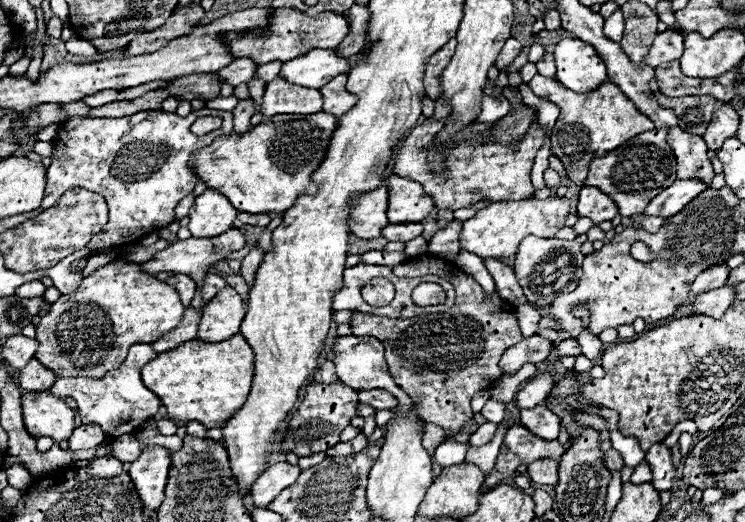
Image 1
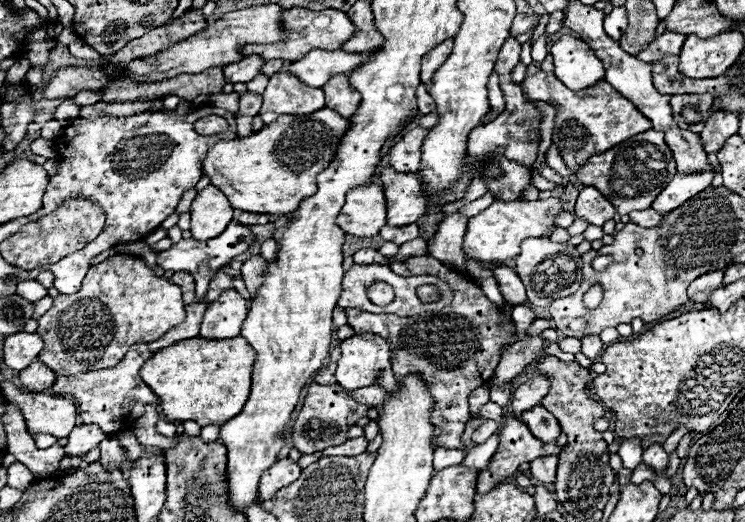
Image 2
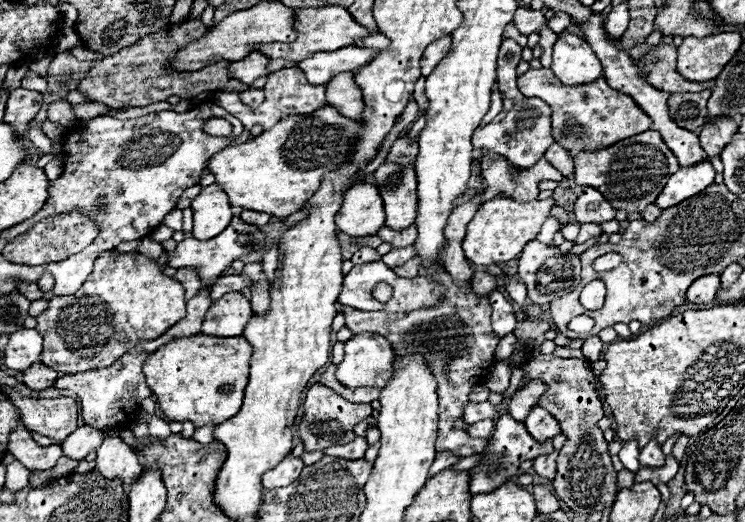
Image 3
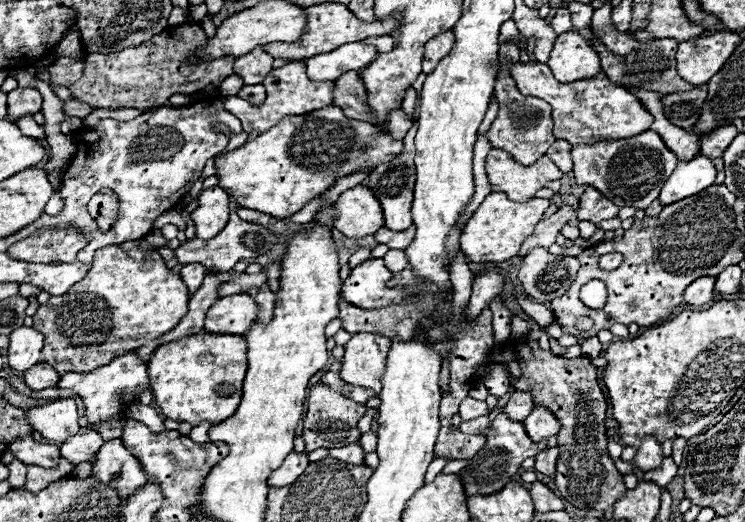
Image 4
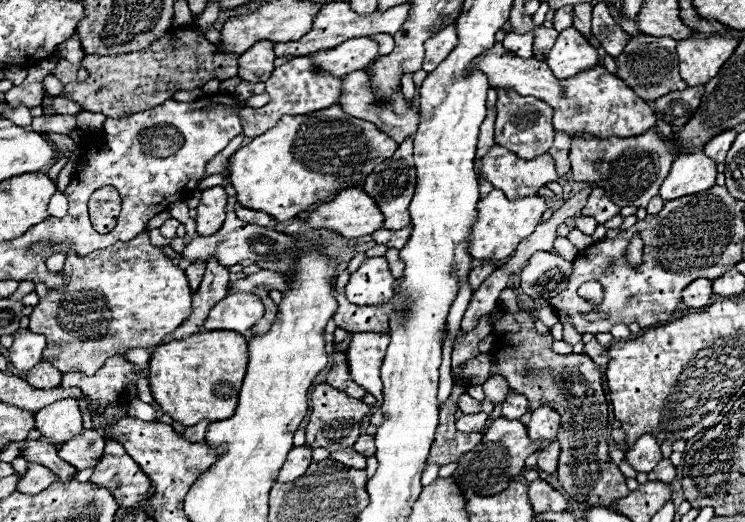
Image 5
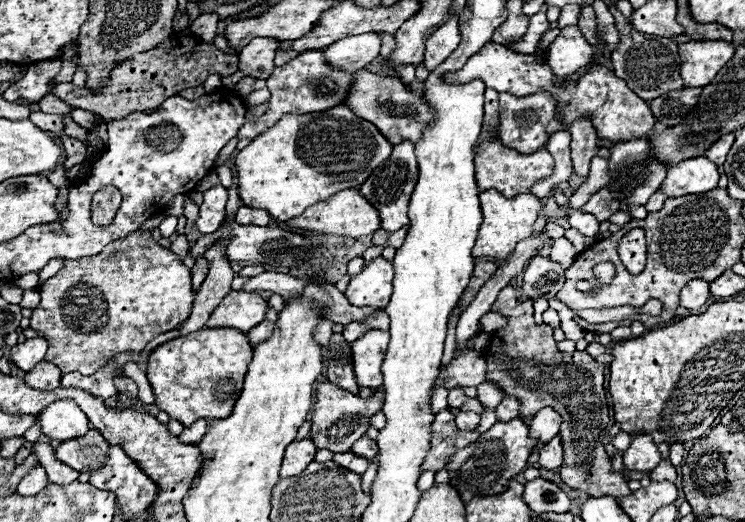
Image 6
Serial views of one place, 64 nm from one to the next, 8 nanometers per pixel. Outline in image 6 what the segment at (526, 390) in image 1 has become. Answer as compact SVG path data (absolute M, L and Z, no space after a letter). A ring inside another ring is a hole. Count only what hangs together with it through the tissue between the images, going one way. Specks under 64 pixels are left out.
M506 396L498 408L496 408L496 420L498 422L508 422L512 418L516 418L520 412L518 412L518 400L514 396Z

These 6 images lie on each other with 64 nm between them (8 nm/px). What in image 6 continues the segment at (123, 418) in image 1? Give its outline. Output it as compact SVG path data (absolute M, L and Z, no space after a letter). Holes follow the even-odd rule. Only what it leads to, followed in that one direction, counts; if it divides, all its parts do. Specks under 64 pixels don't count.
M108 362L104 368L100 368L96 374L92 376L82 376L80 372L70 372L62 376L62 386L64 388L82 388L94 396L100 398L110 398L114 394L118 394L116 386L114 386L114 376L116 376L116 364Z

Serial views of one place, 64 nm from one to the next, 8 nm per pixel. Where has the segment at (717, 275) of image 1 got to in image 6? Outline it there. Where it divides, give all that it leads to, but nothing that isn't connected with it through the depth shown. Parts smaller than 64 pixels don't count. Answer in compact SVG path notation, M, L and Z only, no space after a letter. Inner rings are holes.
M690 280L680 292L680 306L686 310L698 310L708 300L708 282L706 280Z

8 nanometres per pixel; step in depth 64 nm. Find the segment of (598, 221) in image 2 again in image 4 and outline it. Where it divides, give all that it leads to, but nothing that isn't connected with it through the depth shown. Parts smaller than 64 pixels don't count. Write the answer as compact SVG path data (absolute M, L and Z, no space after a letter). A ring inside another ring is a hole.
M588 186L586 192L580 196L580 208L578 208L578 220L590 220L594 224L602 220L610 220L618 216L616 204L612 204L608 198L604 198L596 188Z

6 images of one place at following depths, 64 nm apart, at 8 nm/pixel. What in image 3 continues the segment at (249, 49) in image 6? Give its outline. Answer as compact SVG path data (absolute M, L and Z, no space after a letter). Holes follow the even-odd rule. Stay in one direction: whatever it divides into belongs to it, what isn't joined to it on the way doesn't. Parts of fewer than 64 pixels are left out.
M250 52L244 60L238 60L238 62L232 62L230 64L230 78L236 78L244 84L252 84L254 80L262 78L268 74L266 66L268 66L270 58L262 56L262 52Z

